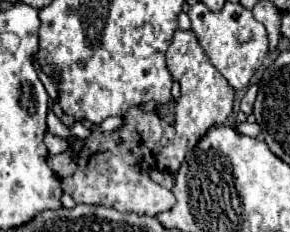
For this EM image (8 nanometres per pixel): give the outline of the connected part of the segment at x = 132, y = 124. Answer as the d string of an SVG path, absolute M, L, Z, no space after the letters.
M177 30L173 34L173 40L165 54L165 60L167 60L167 68L169 68L173 80L181 84L181 96L171 108L173 124L165 122L159 116L159 112L147 112L141 106L131 106L125 112L123 124L117 130L111 130L111 132L91 130L91 134L83 140L83 148L77 154L75 174L69 178L61 178L61 190L65 194L69 194L75 202L99 204L99 206L115 208L119 212L135 212L135 214L149 214L149 216L157 216L159 212L165 212L175 204L175 196L171 194L171 190L157 186L149 178L149 172L161 170L161 172L173 174L175 170L179 170L179 164L185 160L185 154L199 142L199 138L211 126L219 126L227 120L227 116L233 110L235 90L231 88L231 84L227 84L227 80L223 80L223 74L207 60L207 54L203 52L203 48L199 48L199 40L195 40L193 30L185 30L185 32Z

